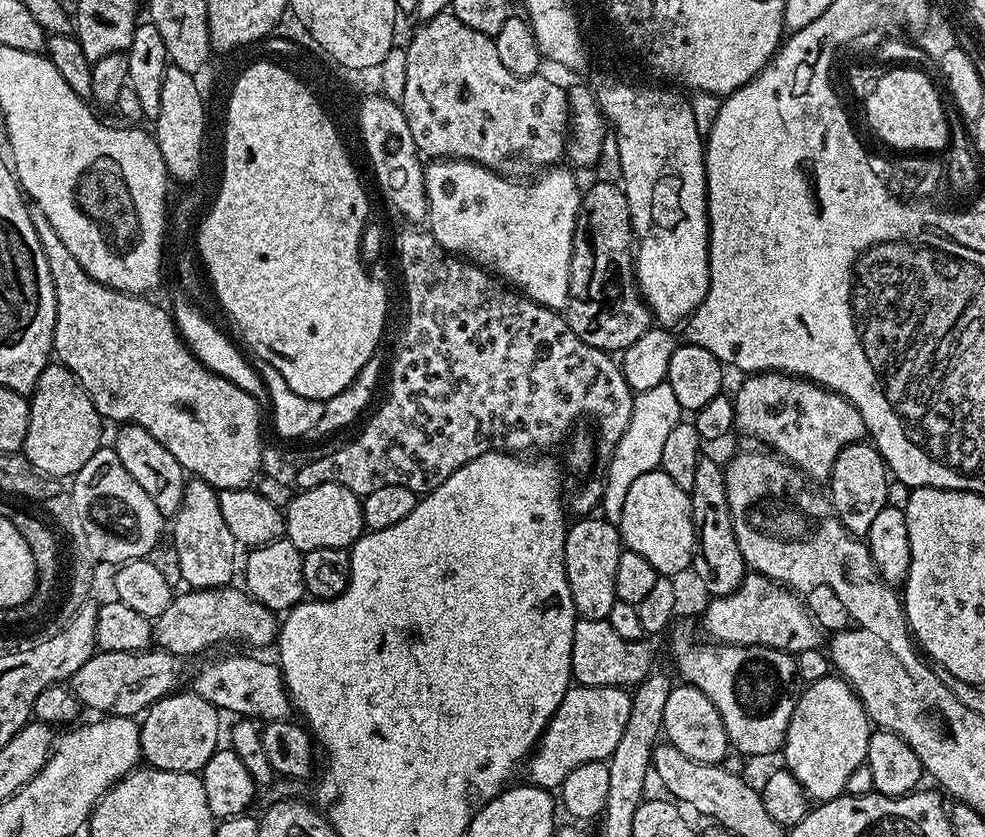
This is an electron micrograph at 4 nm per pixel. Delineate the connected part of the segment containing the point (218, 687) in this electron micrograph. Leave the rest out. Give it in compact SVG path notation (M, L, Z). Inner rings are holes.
M230 656L228 658L224 658L222 660L218 660L206 667L204 667L194 678L192 684L190 684L191 691L198 693L198 695L204 698L206 701L210 702L214 705L218 710L224 711L225 713L232 712L234 714L242 714L244 716L250 716L252 720L258 720L254 718L260 718L263 723L272 722L274 720L286 720L289 719L293 715L294 709L292 706L292 699L288 696L288 688L284 684L284 678L281 674L280 667L277 663L266 662L264 660L260 660L258 658L254 658L252 656Z

